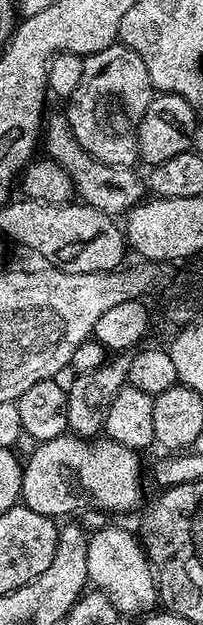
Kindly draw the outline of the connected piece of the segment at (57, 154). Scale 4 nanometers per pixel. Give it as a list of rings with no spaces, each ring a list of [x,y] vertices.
[[[49,114],[45,118],[42,124],[42,151],[47,158],[62,165],[66,173],[70,173],[70,181],[79,202],[90,205],[102,213],[113,217],[127,216],[133,207],[143,203],[146,198],[146,183],[142,175],[135,171],[137,168],[132,165],[110,165],[93,159],[90,153],[86,153],[86,149],[82,149],[82,145],[78,145],[68,123],[67,114]]]

